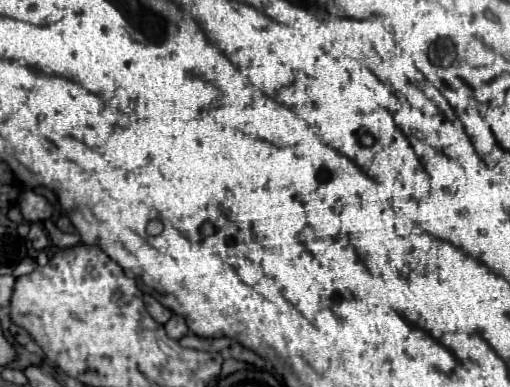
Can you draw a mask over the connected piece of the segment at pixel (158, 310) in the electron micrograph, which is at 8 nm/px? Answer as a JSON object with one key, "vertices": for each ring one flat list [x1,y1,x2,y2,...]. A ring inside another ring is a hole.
{"vertices":[[144,295,144,303,146,303,146,309,152,315,152,319,156,319,158,323,166,323,170,319,172,311,166,309,164,305,160,305,152,295]]}

